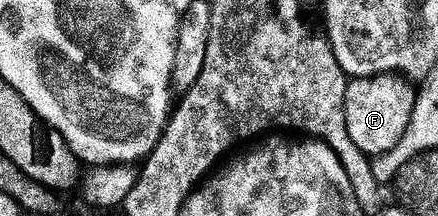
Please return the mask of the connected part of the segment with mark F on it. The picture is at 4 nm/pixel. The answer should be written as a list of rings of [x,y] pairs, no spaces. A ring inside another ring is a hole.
[[[376,75],[370,79],[350,78],[345,112],[347,113],[347,133],[355,141],[355,149],[370,157],[380,157],[391,153],[407,133],[411,125],[413,110],[417,104],[418,92],[412,91],[410,84],[397,75]]]

